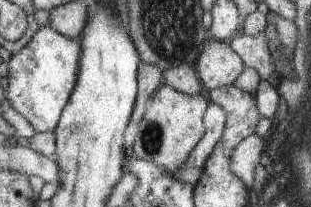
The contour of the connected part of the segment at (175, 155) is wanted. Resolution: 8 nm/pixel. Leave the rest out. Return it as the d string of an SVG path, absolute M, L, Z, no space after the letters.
M163 83L149 102L149 109L140 123L139 133L135 137L130 153L167 171L175 171L188 162L189 156L204 138L206 132L204 117L211 101L206 94L187 95Z

